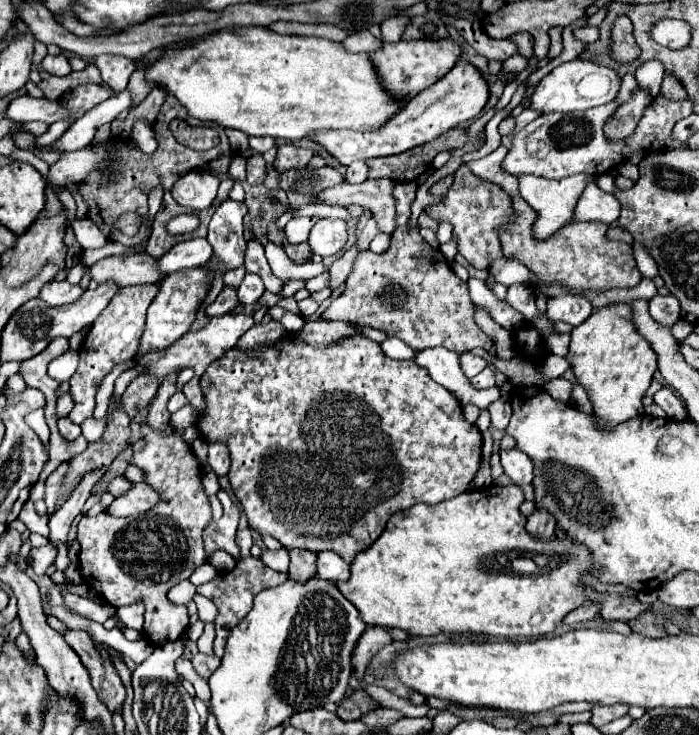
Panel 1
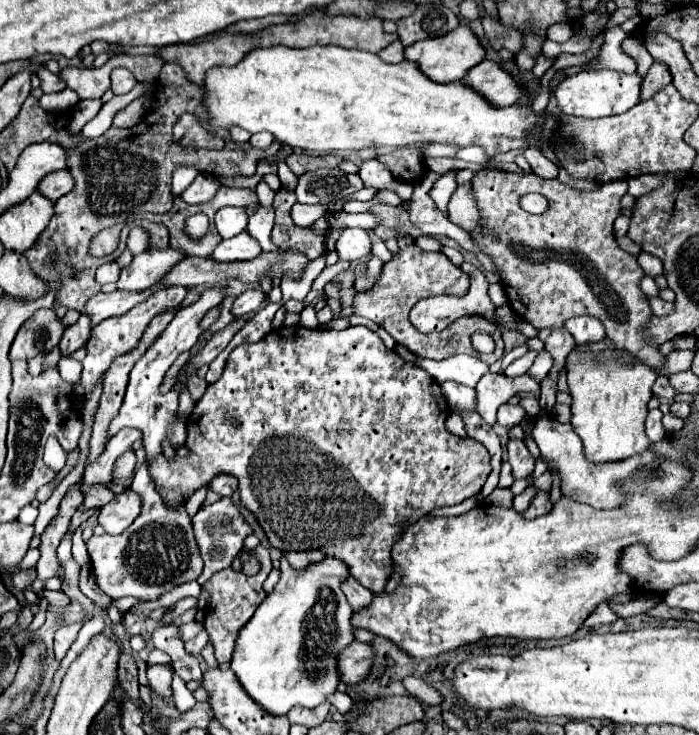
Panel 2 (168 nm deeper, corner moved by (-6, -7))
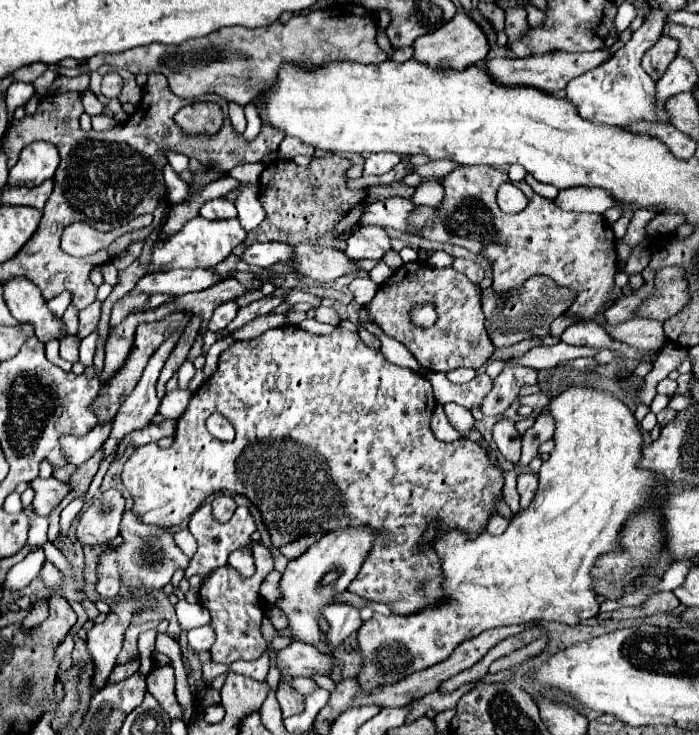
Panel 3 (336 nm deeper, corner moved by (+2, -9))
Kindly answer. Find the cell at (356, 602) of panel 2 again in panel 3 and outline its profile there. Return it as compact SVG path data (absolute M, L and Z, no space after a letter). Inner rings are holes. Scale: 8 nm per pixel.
M335 603L335 605L327 607L325 619L329 621L331 631L329 631L329 635L325 639L327 639L329 647L331 647L331 653L343 643L345 637L359 631L359 627L363 625L359 611L361 611L359 607L349 605L349 603Z

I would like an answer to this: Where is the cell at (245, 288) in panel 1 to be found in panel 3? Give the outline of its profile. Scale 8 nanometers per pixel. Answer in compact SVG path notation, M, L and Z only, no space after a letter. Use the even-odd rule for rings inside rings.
M227 301L227 303L223 303L219 309L215 309L215 313L213 313L211 321L209 321L209 329L211 329L211 331L225 329L225 327L235 319L237 311L239 311L237 301Z

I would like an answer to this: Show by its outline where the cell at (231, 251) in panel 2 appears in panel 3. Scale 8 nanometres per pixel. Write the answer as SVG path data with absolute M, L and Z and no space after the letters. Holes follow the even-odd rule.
M253 243L245 247L241 259L249 265L257 267L269 267L273 263L289 261L291 259L291 245L285 243Z

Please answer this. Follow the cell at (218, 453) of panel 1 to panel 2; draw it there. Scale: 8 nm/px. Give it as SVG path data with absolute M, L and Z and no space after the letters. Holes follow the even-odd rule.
M217 475L211 481L211 489L219 497L231 497L237 491L237 481L235 481L235 477L229 477L229 475Z

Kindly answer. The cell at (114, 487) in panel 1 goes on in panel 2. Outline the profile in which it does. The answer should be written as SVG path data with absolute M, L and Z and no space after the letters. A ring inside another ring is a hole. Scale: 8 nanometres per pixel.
M81 481L77 487L85 497L85 507L103 507L113 499L113 493L103 485L85 485L85 481Z

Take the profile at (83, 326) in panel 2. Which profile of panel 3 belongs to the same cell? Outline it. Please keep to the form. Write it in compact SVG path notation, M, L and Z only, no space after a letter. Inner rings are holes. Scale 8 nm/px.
M95 301L95 303L91 303L91 307L85 307L83 311L79 311L77 339L85 339L97 327L99 315L101 315L101 301Z

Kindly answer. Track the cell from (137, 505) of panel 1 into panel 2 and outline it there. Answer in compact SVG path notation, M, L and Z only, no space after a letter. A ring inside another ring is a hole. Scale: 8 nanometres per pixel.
M125 489L99 509L97 523L109 535L119 535L133 523L133 519L139 515L139 509L141 509L141 497L131 489Z

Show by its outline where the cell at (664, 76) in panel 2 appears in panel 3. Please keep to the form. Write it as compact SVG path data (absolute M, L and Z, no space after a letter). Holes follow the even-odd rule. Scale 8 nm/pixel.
M661 35L659 43L655 43L655 45L647 51L647 55L643 57L643 63L641 63L641 65L643 65L645 73L647 73L653 81L657 81L657 79L667 71L667 67L671 65L671 61L675 59L675 53L677 53L677 41L671 39L671 37Z

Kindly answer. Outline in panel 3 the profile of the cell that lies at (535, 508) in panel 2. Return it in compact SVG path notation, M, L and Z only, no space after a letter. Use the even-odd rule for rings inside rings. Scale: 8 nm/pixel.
M521 473L519 479L517 479L517 491L521 495L521 509L527 509L529 503L533 501L535 493L537 493L537 485L539 485L539 479L531 473Z

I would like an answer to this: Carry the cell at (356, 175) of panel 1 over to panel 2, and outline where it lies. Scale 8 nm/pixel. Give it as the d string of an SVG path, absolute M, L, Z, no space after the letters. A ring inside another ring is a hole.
M377 159L363 161L359 175L361 175L365 187L391 189L391 191L397 191L397 193L399 193L401 197L405 197L405 199L411 197L413 187L411 187L411 185L405 185L405 183L397 183L397 181L391 177L391 171L387 169L387 165L383 165L383 163L377 161Z

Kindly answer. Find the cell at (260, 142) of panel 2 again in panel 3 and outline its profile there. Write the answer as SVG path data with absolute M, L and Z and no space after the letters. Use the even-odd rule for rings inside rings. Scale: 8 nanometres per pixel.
M253 103L245 105L244 108L245 115L247 115L247 129L245 129L243 137L245 137L245 139L255 139L255 137L261 133L261 119L259 119Z

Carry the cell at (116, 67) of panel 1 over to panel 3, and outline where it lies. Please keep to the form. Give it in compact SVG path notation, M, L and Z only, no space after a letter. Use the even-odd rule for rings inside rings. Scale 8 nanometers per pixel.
M107 73L103 77L103 83L101 83L101 93L107 97L107 99L117 99L119 93L123 89L123 79L119 73Z

